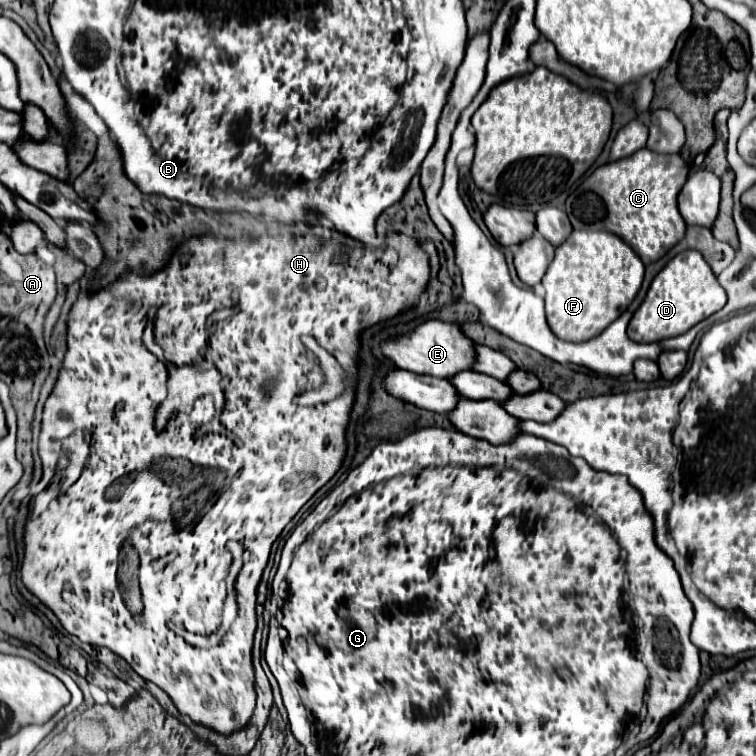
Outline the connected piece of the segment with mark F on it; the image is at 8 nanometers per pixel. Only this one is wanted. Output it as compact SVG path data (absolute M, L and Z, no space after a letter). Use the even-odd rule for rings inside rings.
M573 230L555 250L555 258L543 276L545 312L549 328L567 342L583 342L601 334L633 302L643 282L643 262L619 236L605 230Z

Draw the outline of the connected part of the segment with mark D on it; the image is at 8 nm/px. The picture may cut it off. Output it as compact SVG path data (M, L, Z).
M695 252L677 254L651 282L649 292L629 322L629 338L635 342L657 342L687 332L691 326L721 310L727 302L727 294L717 282L711 266Z

